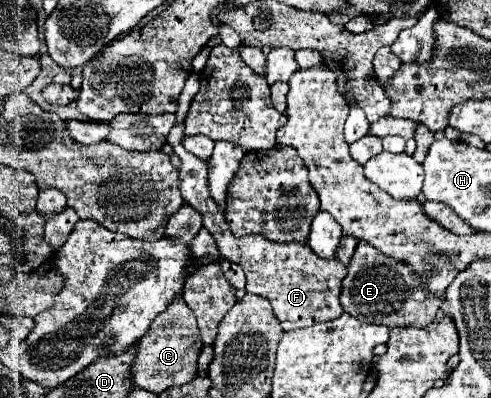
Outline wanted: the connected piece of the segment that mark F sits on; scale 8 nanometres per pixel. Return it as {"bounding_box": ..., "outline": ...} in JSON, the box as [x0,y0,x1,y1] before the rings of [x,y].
{"bounding_box":[167,122,347,330],"outline":[[[183,122],[175,124],[167,136],[169,146],[173,146],[175,154],[183,162],[179,170],[181,196],[189,206],[193,206],[203,216],[203,226],[215,236],[217,248],[223,254],[223,258],[243,268],[247,276],[247,292],[259,294],[271,302],[273,312],[277,320],[281,322],[283,330],[307,328],[317,322],[329,322],[329,320],[339,318],[343,314],[343,308],[339,304],[339,294],[341,294],[341,282],[347,274],[347,266],[339,262],[337,258],[331,258],[331,260],[319,258],[307,244],[297,244],[297,242],[279,244],[279,242],[267,240],[261,234],[235,238],[229,230],[229,224],[223,218],[223,212],[219,210],[217,202],[209,194],[205,162],[189,154],[181,144],[183,130],[185,130]]]}

